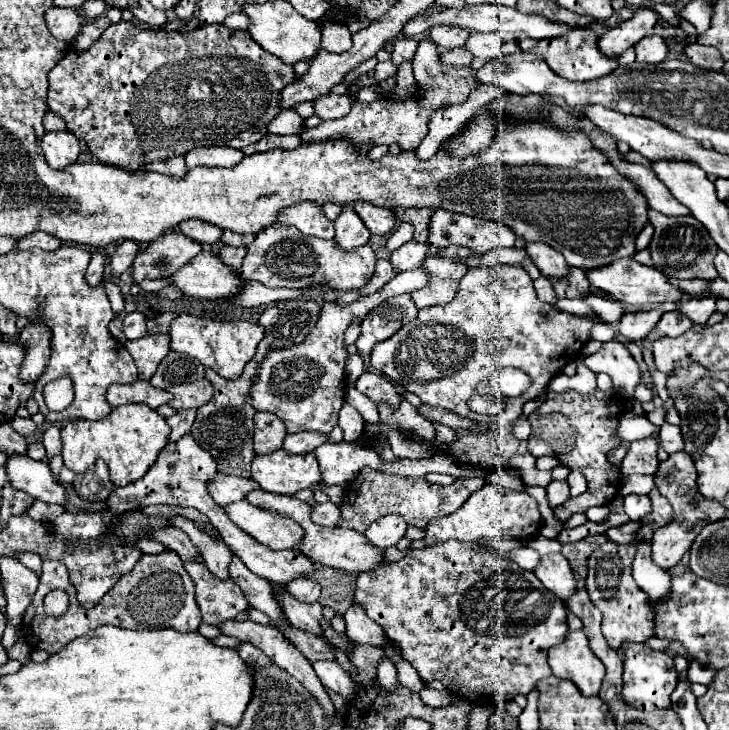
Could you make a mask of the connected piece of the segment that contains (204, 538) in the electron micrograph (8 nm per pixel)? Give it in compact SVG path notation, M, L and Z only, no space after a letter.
M174 515L170 521L172 521L174 527L180 527L190 537L190 541L198 547L206 567L210 571L214 571L216 577L220 577L220 579L228 577L228 565L230 565L234 553L232 553L232 549L224 541L212 539L194 521L190 521L190 519L182 517L182 515Z

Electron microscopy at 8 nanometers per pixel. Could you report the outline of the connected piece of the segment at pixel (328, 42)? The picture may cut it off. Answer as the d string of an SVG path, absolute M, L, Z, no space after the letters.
M322 23L322 49L336 53L346 53L352 47L352 33L348 31L346 25L336 25L336 23Z

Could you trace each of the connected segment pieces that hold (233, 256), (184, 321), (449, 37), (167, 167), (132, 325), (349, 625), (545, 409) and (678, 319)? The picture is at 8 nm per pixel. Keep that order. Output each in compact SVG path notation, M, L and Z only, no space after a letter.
M224 247L224 251L220 251L220 259L224 261L224 265L232 267L234 271L240 271L244 255L246 255L244 247Z
M178 315L170 327L170 349L178 353L186 353L198 359L204 367L212 367L218 375L226 379L236 379L244 365L254 357L258 343L264 337L264 327L252 321L226 321L226 319L206 319L194 315Z
M440 25L440 27L430 29L430 41L436 43L438 47L446 47L446 49L454 49L454 47L464 45L468 37L470 37L470 31L464 31L460 27Z
M170 157L164 161L152 161L152 163L144 163L144 167L148 171L158 171L164 175L174 175L174 177L182 177L186 173L186 163L184 157Z
M138 311L124 317L124 335L126 339L140 339L146 335L146 317Z
M352 605L344 613L344 619L346 619L346 635L354 643L378 645L378 647L382 647L386 643L386 635L382 631L382 627L376 625L372 619L368 619L360 605Z
M576 391L548 393L546 403L538 411L528 415L528 419L532 423L528 451L534 457L544 457L544 455L558 457L566 467L578 469L588 481L586 493L568 499L564 505L560 505L558 513L554 515L560 523L564 523L574 513L584 513L594 505L608 505L618 495L620 491L618 471L606 461L606 453L616 445L620 445L620 441L612 437L618 425L618 415L612 415L606 399L594 399L590 395L580 395Z
M668 311L664 313L664 317L656 323L656 333L658 335L682 335L684 331L688 331L692 327L692 323L688 319L684 319L678 311Z

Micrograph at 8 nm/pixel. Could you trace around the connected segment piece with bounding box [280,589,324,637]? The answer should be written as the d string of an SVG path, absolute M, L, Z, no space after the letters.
M286 589L282 591L280 603L282 603L282 609L284 609L288 621L292 623L292 627L296 627L300 631L306 631L306 633L312 633L312 635L318 635L318 637L324 637L322 605L320 603L310 603L310 605L300 603L300 601L292 599Z

